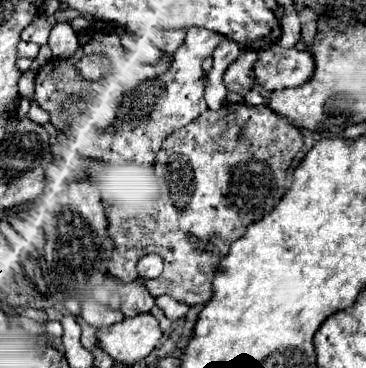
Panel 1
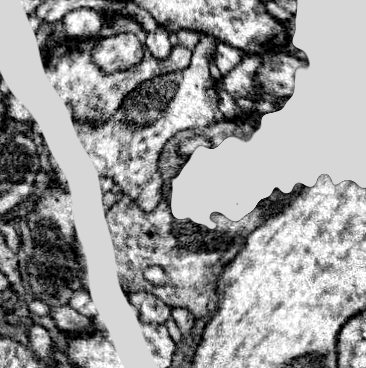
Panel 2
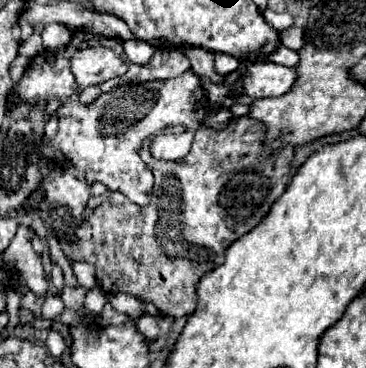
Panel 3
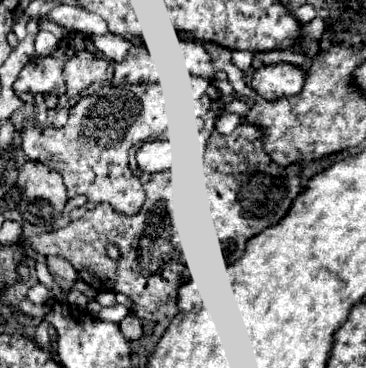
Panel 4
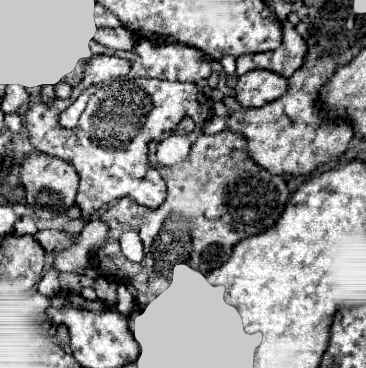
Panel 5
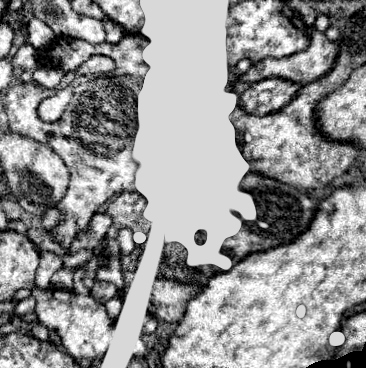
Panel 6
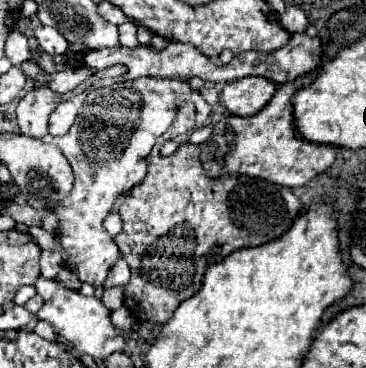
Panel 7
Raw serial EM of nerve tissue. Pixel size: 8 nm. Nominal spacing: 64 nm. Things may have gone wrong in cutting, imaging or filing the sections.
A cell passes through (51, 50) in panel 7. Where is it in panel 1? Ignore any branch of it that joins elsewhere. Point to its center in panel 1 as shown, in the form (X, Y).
(63, 40)

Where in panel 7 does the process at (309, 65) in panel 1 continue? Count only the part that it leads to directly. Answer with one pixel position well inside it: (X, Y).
(243, 98)

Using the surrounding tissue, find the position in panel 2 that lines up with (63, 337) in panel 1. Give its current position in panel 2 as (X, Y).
(34, 342)

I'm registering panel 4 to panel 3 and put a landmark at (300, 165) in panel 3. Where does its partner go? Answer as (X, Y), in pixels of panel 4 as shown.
(311, 171)

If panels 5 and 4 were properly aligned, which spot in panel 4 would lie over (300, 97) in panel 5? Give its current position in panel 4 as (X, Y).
(314, 93)

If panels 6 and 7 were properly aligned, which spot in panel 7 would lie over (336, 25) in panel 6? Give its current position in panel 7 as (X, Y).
(309, 21)

